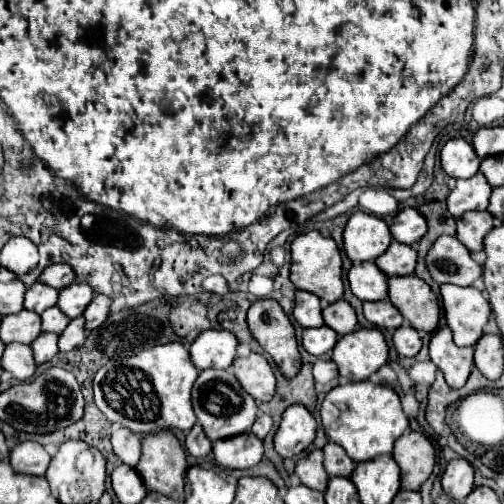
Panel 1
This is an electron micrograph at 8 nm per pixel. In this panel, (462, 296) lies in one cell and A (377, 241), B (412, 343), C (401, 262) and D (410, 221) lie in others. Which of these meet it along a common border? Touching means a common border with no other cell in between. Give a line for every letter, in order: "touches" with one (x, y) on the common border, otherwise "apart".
A: apart
B: apart
C: apart
D: apart

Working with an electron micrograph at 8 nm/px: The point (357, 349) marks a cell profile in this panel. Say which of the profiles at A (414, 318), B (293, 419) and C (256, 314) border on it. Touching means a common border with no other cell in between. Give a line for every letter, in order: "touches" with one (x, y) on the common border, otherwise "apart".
A: apart
B: apart
C: apart

